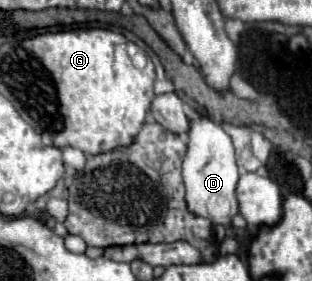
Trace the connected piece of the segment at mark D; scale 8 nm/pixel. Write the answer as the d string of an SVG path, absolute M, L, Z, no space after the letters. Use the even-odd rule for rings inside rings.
M210 118L192 120L190 122L190 134L188 134L188 152L184 158L184 186L186 186L186 204L188 210L196 216L212 220L212 224L230 226L232 218L238 214L238 198L236 198L236 186L238 186L238 164L234 156L234 146L230 136L222 130L220 124L212 122Z

